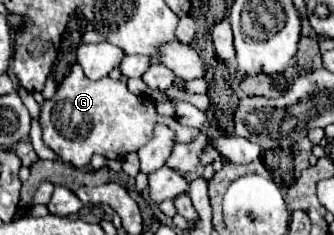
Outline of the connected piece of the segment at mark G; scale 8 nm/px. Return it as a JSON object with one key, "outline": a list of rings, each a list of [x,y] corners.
{"outline":[[[79,64],[71,66],[71,72],[59,84],[53,98],[43,102],[39,122],[45,146],[77,168],[87,166],[93,154],[123,160],[129,152],[137,152],[151,140],[155,124],[167,124],[175,130],[175,142],[191,142],[199,134],[197,128],[181,126],[175,118],[159,116],[153,102],[149,106],[141,96],[131,94],[123,82],[111,80],[109,76],[97,82],[89,80]]]}

